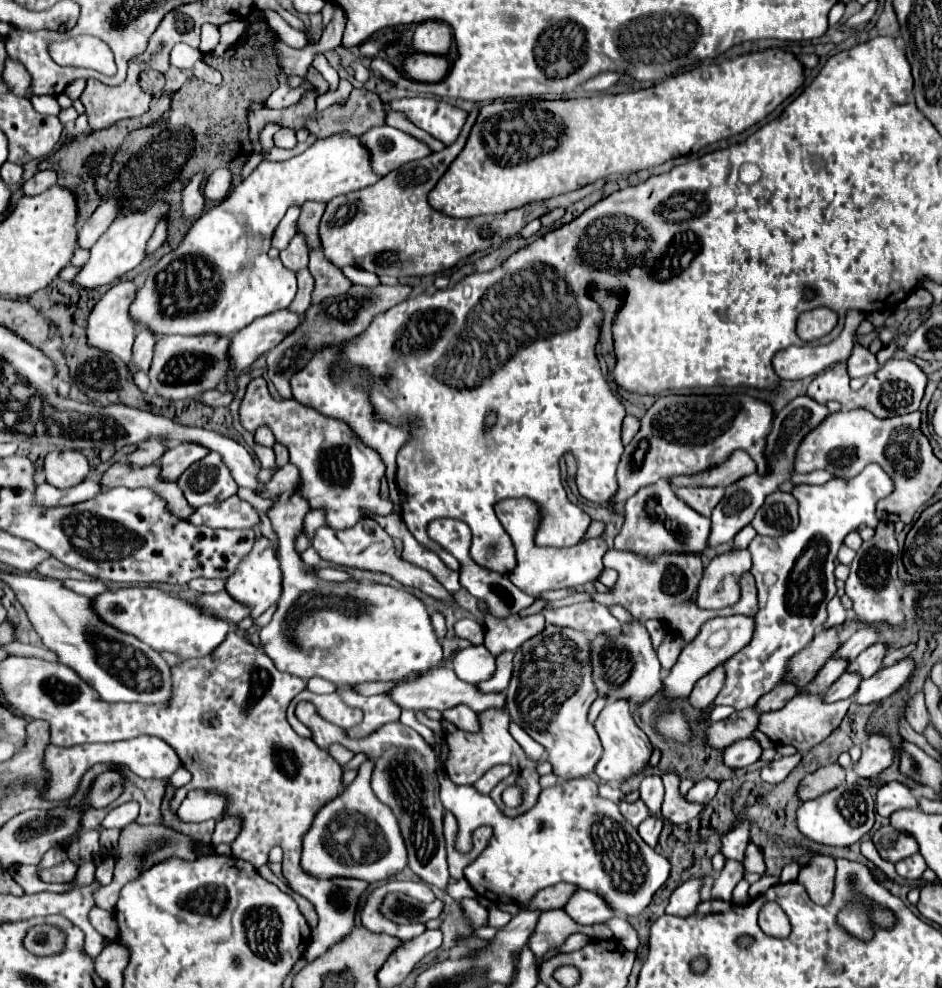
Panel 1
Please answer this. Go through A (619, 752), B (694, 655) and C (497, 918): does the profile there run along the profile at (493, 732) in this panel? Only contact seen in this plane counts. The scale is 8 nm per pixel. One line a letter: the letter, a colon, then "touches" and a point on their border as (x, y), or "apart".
A: apart
B: apart
C: apart

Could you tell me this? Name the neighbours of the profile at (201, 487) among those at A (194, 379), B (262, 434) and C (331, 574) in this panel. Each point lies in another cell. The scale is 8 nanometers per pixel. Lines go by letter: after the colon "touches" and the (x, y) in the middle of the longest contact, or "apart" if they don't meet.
A: apart
B: apart
C: apart

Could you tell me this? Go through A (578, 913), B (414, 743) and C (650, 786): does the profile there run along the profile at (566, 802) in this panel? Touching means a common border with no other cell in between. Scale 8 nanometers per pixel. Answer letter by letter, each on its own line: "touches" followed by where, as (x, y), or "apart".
A: touches (602, 897)
B: touches (439, 789)
C: apart

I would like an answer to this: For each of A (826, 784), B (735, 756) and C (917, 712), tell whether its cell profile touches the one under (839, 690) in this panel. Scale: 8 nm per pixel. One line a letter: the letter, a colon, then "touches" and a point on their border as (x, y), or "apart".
A: apart
B: apart
C: apart

